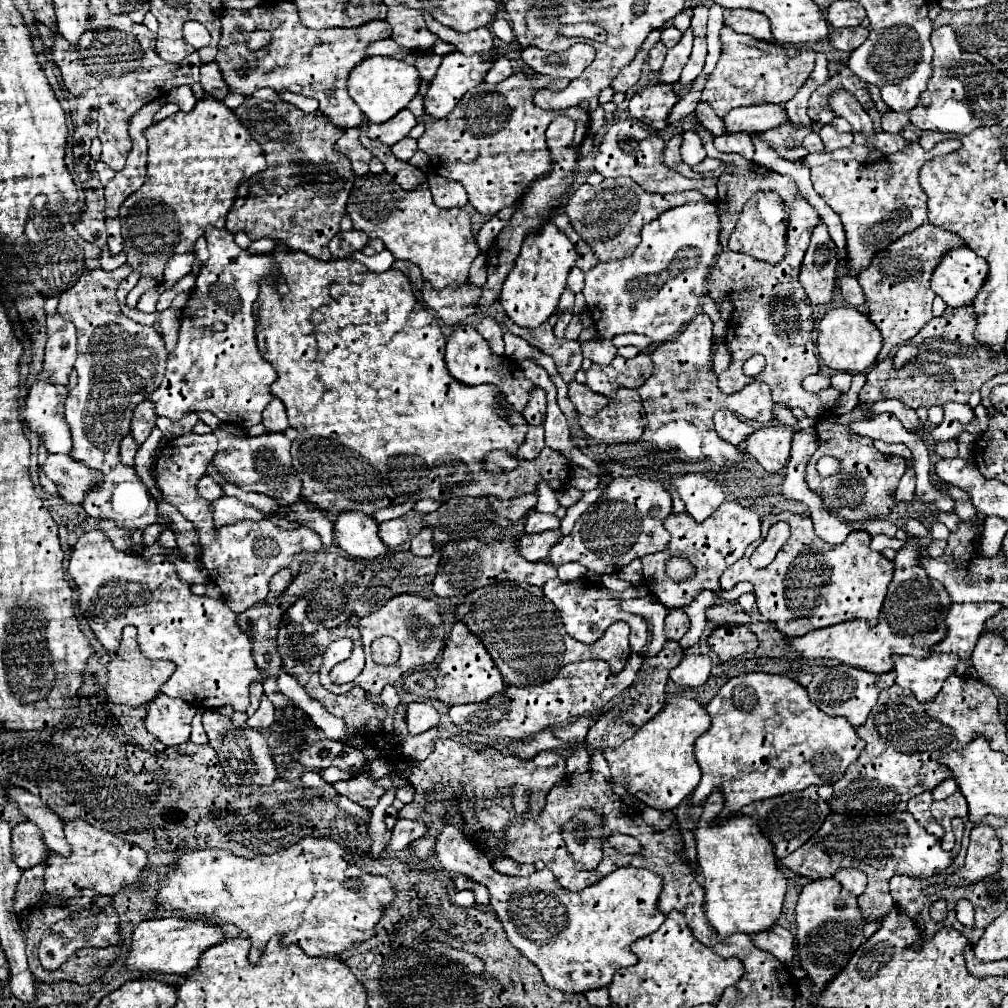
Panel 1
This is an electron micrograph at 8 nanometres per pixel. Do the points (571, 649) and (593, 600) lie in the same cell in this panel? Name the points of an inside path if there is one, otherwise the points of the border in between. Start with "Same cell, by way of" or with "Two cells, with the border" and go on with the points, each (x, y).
Two cells, with the border (559, 610), (566, 632), (572, 638), (584, 644), (595, 644), (599, 639), (602, 639), (606, 630), (613, 624)

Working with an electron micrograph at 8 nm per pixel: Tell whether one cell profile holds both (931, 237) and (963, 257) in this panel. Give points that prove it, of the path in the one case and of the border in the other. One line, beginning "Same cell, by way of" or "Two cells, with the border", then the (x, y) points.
Two cells, with the border (937, 295), (931, 287), (931, 277), (934, 270), (936, 270), (938, 264), (941, 264), (942, 258), (948, 252), (966, 245)

